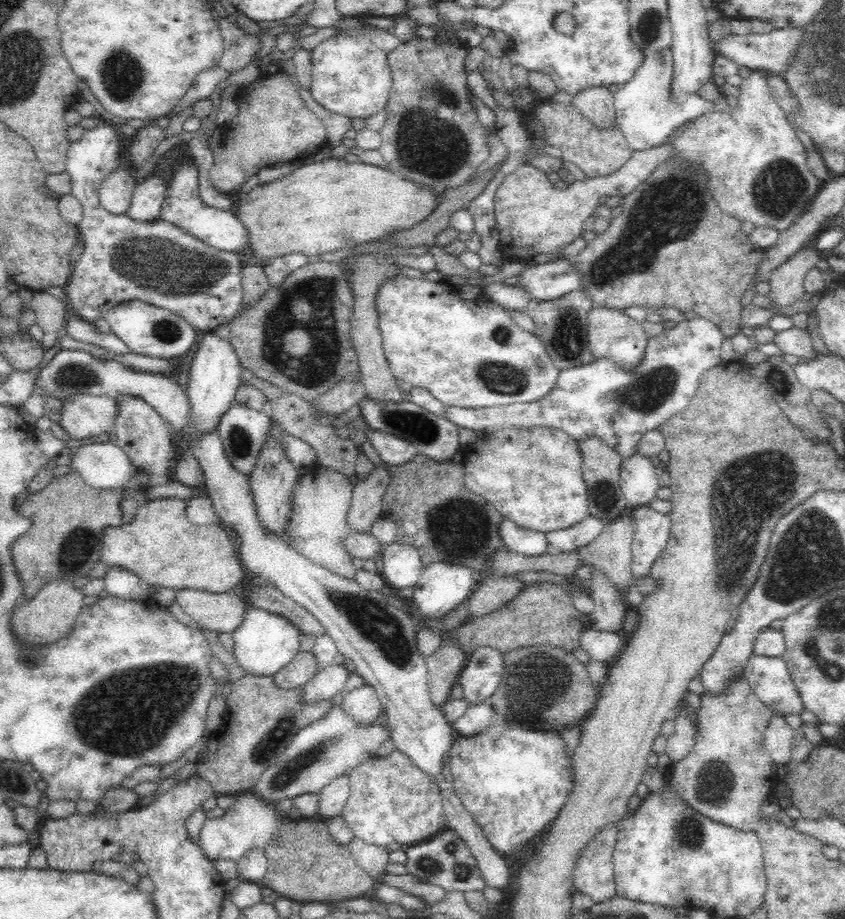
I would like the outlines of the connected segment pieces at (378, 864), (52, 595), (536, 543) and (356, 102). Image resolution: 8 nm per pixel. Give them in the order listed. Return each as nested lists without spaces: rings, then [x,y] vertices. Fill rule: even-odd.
[[[356,836],[347,847],[354,860],[378,883],[379,878],[386,873],[389,864],[387,849],[368,844]]]
[[[64,579],[47,582],[32,598],[20,595],[10,616],[11,626],[17,640],[26,645],[34,645],[34,647],[58,642],[60,638],[64,638],[71,632],[75,618],[85,605],[84,597],[83,589],[74,587],[72,581]]]
[[[503,518],[499,534],[506,548],[512,552],[528,557],[543,556],[553,552],[544,533],[528,530],[506,518]]]
[[[342,29],[338,36],[330,36],[312,48],[310,96],[330,112],[368,119],[387,105],[393,82],[387,56],[398,46],[399,40],[391,29]]]

